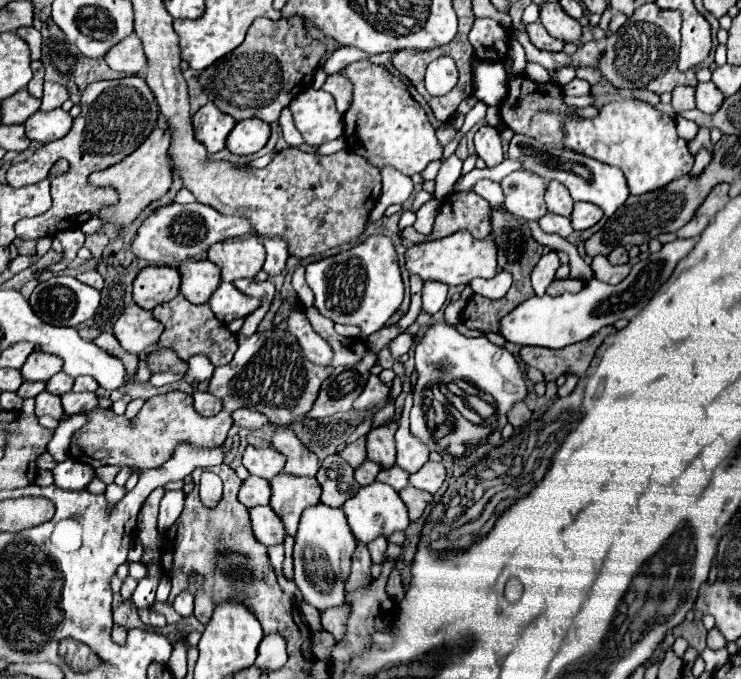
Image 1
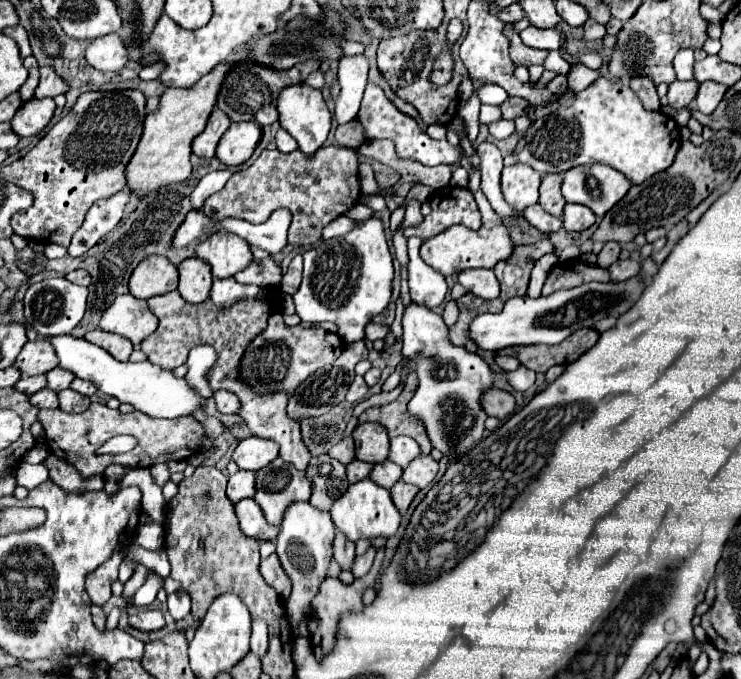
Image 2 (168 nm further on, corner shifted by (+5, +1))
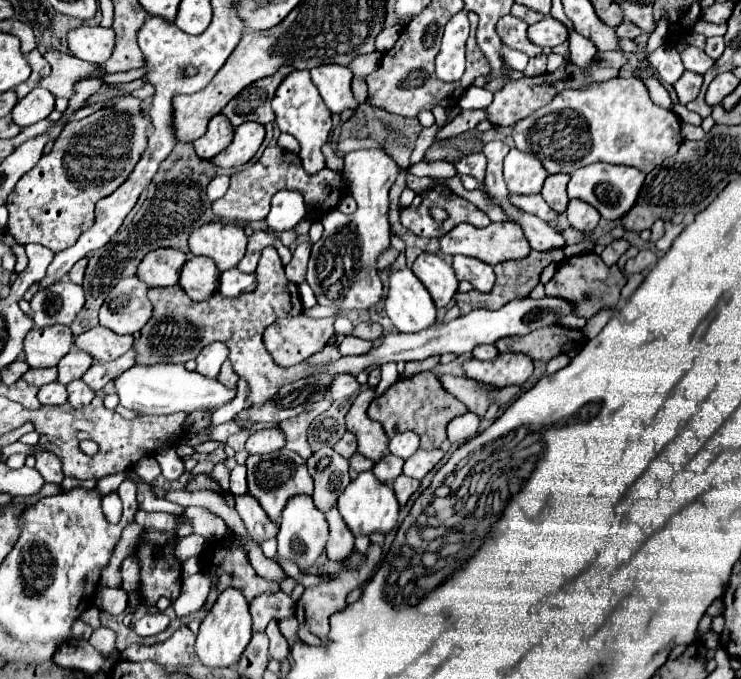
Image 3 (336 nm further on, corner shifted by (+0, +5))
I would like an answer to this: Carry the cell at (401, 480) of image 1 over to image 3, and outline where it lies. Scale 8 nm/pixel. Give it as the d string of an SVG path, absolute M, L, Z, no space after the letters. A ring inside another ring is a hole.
M393 454L385 456L381 462L377 462L377 464L373 466L373 474L375 474L383 484L391 484L391 482L401 474L401 470L403 470L403 460L397 458L397 456L393 456Z

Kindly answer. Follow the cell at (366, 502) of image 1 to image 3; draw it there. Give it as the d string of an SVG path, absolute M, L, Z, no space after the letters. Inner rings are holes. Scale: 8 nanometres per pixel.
M361 472L355 480L351 480L351 484L343 490L343 494L339 496L337 508L345 520L345 524L349 526L349 530L359 536L359 534L373 534L373 532L381 532L387 534L397 526L397 514L399 514L399 504L395 498L395 492L391 486L379 482L375 478L373 472Z

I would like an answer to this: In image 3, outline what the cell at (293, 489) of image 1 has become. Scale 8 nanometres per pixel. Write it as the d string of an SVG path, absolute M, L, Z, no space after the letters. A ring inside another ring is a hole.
M281 448L275 454L267 454L267 456L249 456L247 458L247 482L249 482L249 494L255 496L259 500L259 504L265 508L267 516L273 522L279 522L281 512L287 504L287 500L295 494L311 494L313 492L313 478L307 472L307 464L305 460L291 452Z

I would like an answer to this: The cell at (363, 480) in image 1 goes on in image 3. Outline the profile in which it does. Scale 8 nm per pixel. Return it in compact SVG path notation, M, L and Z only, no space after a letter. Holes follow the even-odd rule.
M353 454L349 458L349 474L351 474L351 478L355 478L357 474L361 474L365 470L371 470L371 468L373 468L373 462L369 458L361 456L361 454Z

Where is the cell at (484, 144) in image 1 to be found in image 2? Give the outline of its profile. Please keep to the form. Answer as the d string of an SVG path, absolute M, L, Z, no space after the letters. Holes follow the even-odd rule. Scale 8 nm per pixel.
M482 142L478 144L478 156L482 160L482 182L480 188L484 192L484 196L488 198L492 210L500 216L500 218L518 218L520 212L514 212L514 208L510 208L502 196L500 190L500 172L502 172L502 154L498 150L496 144L490 142Z

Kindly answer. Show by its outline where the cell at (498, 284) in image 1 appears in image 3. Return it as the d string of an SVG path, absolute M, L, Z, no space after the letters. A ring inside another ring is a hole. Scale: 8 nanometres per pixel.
M453 256L453 270L459 280L467 280L479 292L491 292L495 286L493 266L467 256Z

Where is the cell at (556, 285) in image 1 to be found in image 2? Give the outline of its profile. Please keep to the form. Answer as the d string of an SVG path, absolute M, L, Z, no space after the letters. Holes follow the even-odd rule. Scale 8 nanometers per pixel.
M584 260L560 262L550 270L546 284L542 288L542 294L550 294L556 290L564 290L564 288L574 288L586 282L610 282L610 274L608 270L596 264L588 264Z

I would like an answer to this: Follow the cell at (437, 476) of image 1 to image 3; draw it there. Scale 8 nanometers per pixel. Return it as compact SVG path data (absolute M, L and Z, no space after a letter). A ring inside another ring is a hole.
M441 448L437 450L417 450L409 460L405 460L403 466L403 474L421 480L429 470L433 470L433 466L445 456L445 452Z

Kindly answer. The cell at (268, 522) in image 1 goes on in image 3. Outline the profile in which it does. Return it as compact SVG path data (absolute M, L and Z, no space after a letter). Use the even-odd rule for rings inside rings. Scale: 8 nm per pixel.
M243 494L243 496L235 498L235 506L237 506L237 512L239 512L251 540L263 542L267 538L277 536L279 526L273 520L269 520L269 516L261 508L261 504L251 494Z

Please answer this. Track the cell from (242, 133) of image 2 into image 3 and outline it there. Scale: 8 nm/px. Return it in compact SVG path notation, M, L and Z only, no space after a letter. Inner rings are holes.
M243 122L241 126L235 128L233 142L223 152L219 152L213 158L213 162L223 168L247 164L259 150L263 136L265 136L265 128L259 122Z

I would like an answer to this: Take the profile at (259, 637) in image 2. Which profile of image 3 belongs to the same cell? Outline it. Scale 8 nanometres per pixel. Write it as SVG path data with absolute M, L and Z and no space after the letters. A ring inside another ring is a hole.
M279 590L275 594L257 596L249 608L251 608L251 616L253 616L253 630L265 632L269 620L282 620L294 616L296 602L290 595Z

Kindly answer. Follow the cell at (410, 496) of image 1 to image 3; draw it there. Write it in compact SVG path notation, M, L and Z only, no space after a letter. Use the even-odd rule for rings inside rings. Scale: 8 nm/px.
M401 474L401 476L395 480L393 488L395 488L395 496L397 496L399 504L401 504L401 506L405 506L405 504L407 504L407 500L411 498L411 494L419 490L419 480L409 478L409 476Z

